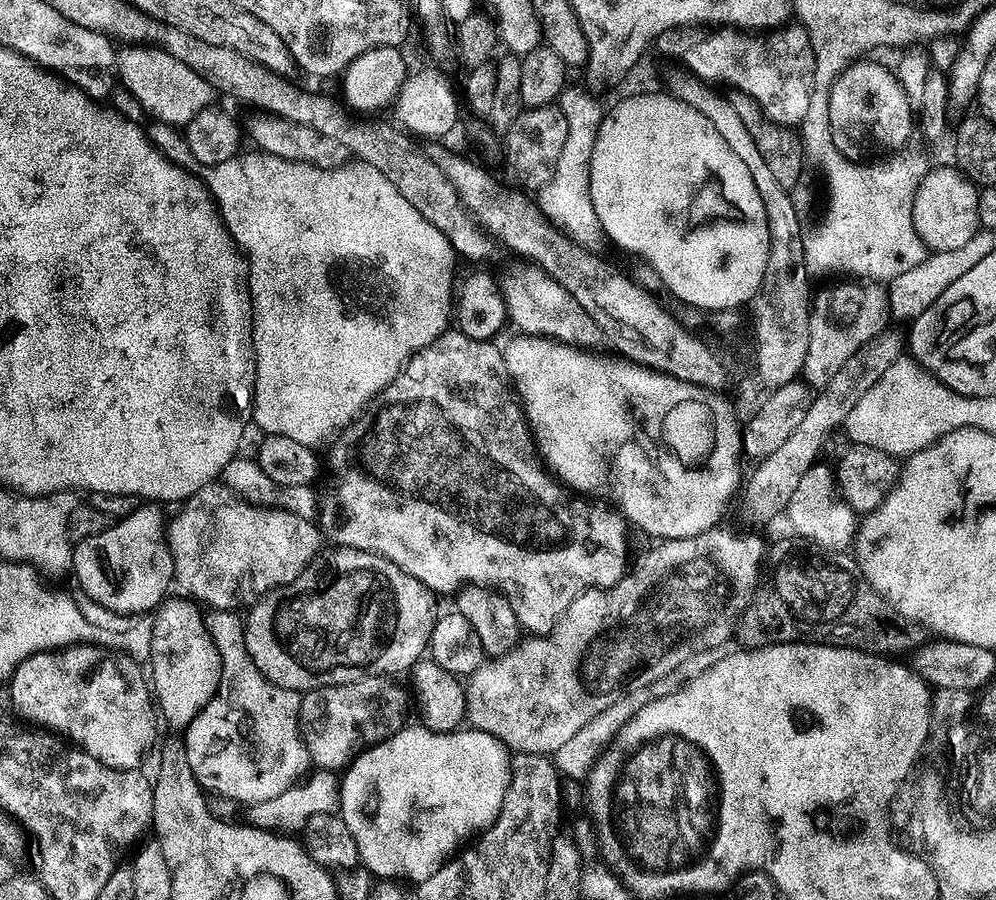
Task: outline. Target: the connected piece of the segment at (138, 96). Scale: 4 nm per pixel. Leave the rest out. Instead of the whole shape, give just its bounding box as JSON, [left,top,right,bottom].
[118,42,214,126]

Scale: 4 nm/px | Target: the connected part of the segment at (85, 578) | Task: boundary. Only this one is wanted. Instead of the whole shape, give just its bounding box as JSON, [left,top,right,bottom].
[71,502,176,614]

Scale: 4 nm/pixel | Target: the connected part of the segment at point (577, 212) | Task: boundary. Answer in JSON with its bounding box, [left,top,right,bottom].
[538,87,605,236]

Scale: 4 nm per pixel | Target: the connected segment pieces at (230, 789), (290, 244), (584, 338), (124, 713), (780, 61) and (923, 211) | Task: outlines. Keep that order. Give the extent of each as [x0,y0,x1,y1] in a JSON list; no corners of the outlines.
[[183,610,310,806],[203,151,458,449],[502,266,606,350],[10,644,158,770],[682,26,814,126],[914,167,980,252]]

